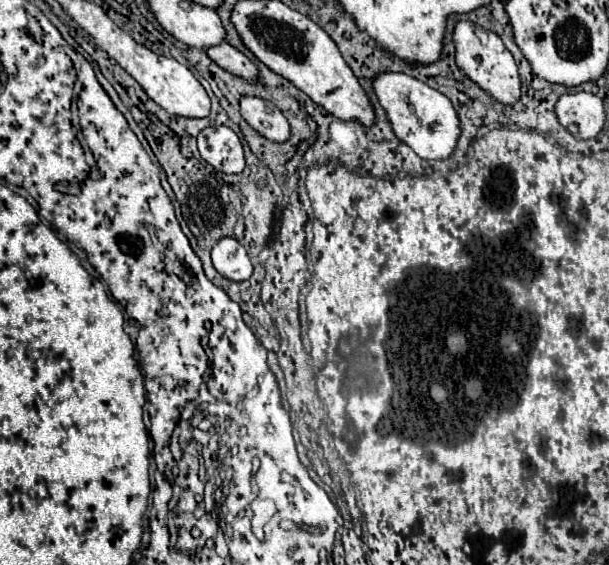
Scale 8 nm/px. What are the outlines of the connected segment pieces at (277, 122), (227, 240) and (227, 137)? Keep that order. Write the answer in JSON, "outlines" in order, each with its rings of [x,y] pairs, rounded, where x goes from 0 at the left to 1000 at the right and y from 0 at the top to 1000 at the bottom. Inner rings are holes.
{"outlines":[[[[397,172],[394,189],[404,218],[417,225],[430,242],[450,253],[466,253],[476,246],[476,221],[470,207],[443,179],[424,172]]],[[[365,419],[348,437],[348,465],[365,490],[381,497],[404,497],[414,487],[404,441],[384,419]]],[[[338,225],[325,239],[332,281],[365,306],[397,306],[401,271],[391,239],[378,225]]]]}

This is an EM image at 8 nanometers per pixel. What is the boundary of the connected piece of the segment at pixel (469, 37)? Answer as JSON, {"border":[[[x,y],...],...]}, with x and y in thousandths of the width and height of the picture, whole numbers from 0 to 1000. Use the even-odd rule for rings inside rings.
{"border":[[[755,37],[745,48],[745,73],[749,73],[749,112],[775,143],[782,143],[795,161],[801,161],[814,179],[821,179],[828,186],[847,182],[854,175],[857,150],[854,150],[847,108],[814,58],[798,55],[791,62],[785,44],[778,44],[772,37]]]}

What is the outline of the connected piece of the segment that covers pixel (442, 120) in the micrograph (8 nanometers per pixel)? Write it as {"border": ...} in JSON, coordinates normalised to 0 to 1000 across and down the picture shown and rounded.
{"border":[[[624,129],[614,140],[614,158],[654,246],[677,260],[693,281],[736,281],[745,271],[759,225],[752,200],[732,168],[663,129]]]}

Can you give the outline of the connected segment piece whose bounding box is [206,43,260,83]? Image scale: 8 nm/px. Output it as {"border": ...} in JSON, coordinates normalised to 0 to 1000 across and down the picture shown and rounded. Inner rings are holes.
{"border":[[[378,76],[355,80],[351,87],[342,87],[338,94],[342,94],[342,101],[345,101],[351,112],[358,112],[365,122],[378,126],[381,133],[397,136],[397,140],[404,140],[404,143],[411,143],[411,147],[427,143],[427,136],[424,136],[424,119],[420,119],[404,97],[397,97],[391,87],[384,87]]]}

